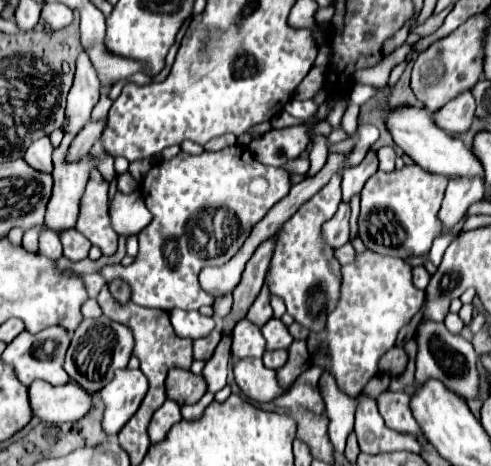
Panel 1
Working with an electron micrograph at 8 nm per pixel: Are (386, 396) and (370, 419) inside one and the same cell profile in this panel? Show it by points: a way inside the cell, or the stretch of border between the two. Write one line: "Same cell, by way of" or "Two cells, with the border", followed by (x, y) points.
Two cells, with the border (376, 399), (378, 412), (388, 428), (398, 432), (417, 434), (419, 439), (425, 442)

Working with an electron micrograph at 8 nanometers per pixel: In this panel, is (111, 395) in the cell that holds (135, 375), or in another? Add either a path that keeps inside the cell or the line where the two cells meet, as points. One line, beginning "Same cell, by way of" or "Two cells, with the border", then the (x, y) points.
Same cell, by way of (124, 388)

